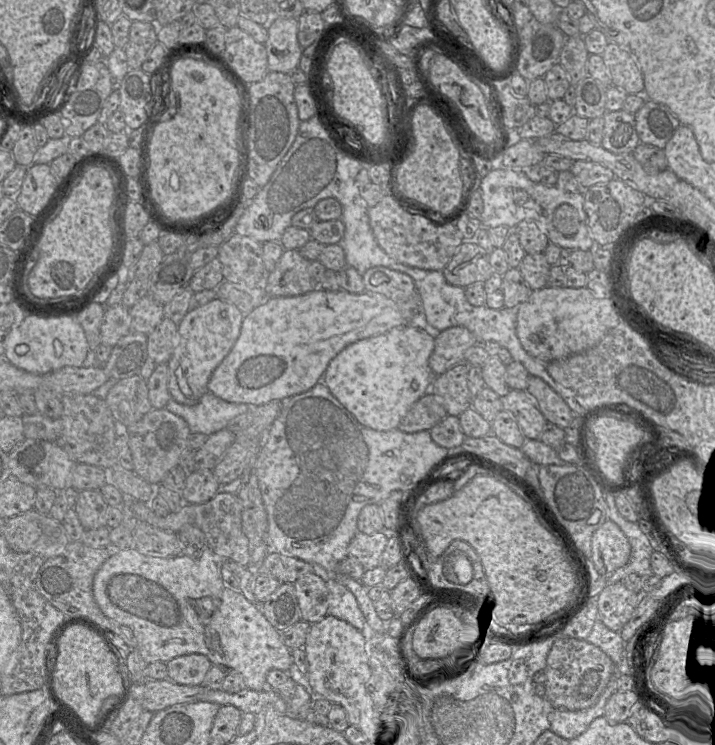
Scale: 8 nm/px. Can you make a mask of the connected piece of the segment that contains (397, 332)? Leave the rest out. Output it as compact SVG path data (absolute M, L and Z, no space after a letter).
M403 325L388 332L354 342L339 352L324 373L324 384L360 424L376 431L398 428L411 407L429 392L435 379L429 359L435 339L418 325Z

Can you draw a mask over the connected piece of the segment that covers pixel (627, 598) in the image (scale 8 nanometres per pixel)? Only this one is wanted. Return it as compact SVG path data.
M611 582L597 596L598 620L608 629L620 632L631 619L643 594L636 594L621 582Z

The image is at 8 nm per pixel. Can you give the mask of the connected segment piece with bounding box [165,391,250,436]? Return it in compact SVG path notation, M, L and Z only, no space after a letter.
M208 391L195 405L184 405L171 398L165 408L182 417L192 433L209 436L226 428L233 418L248 411L250 406L227 402Z

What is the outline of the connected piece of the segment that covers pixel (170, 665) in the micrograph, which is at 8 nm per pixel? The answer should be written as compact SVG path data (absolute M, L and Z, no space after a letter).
M203 654L181 655L167 662L167 678L182 685L201 685L211 665Z

